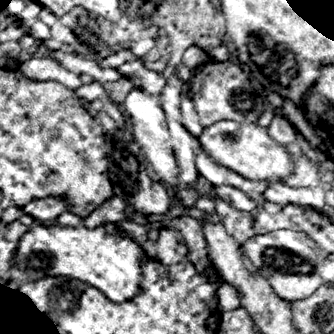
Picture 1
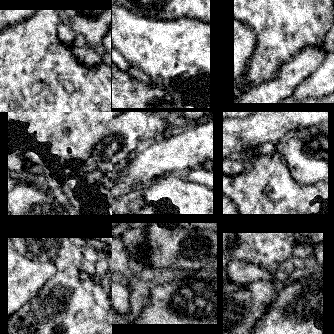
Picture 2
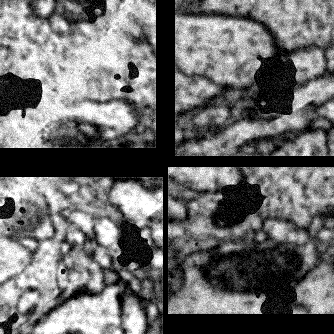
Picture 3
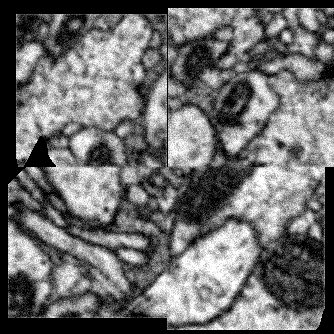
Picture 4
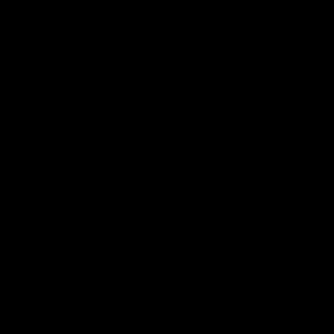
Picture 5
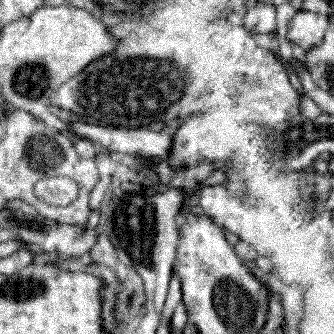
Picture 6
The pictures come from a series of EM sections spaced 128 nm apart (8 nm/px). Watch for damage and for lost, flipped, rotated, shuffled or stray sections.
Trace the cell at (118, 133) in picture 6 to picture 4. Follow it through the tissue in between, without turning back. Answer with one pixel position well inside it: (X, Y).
(162, 113)

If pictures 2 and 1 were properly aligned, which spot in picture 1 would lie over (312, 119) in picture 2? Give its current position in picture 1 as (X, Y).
(264, 289)

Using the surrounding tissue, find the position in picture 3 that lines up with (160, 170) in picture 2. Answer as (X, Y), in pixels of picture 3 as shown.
(157, 188)

